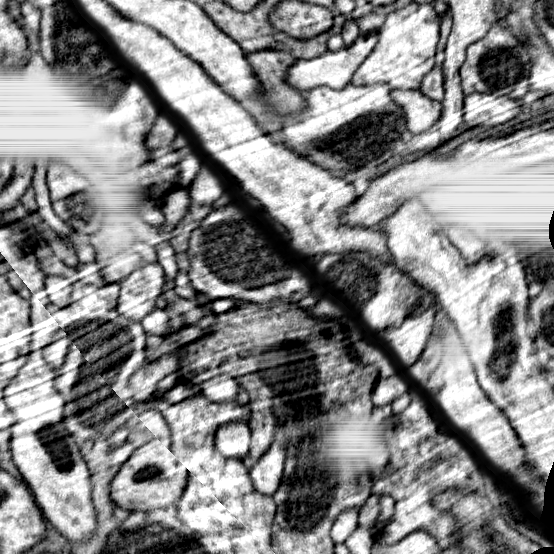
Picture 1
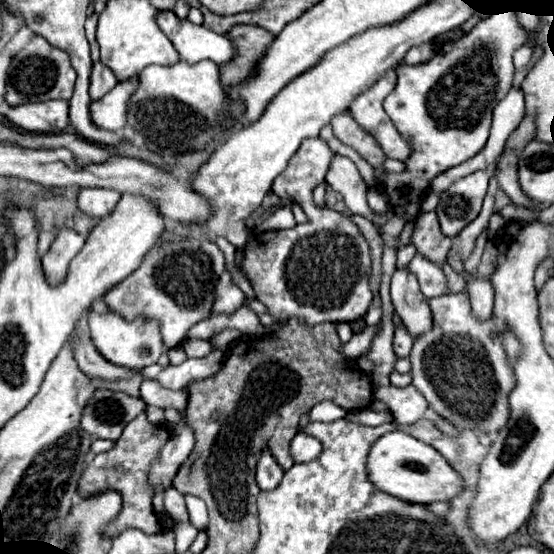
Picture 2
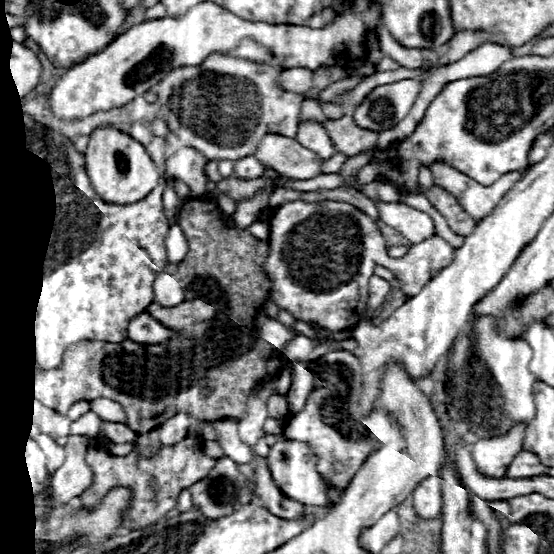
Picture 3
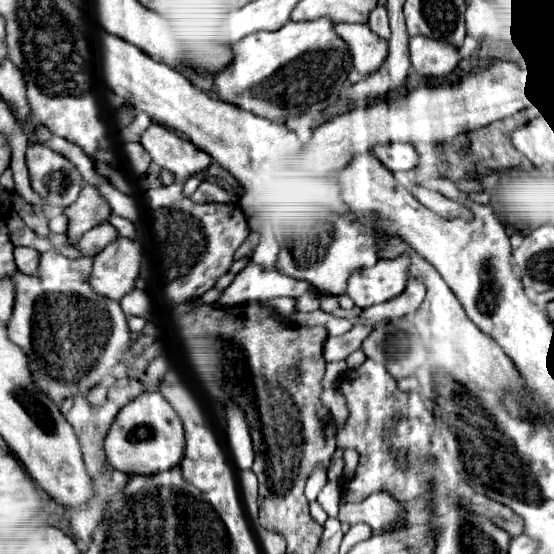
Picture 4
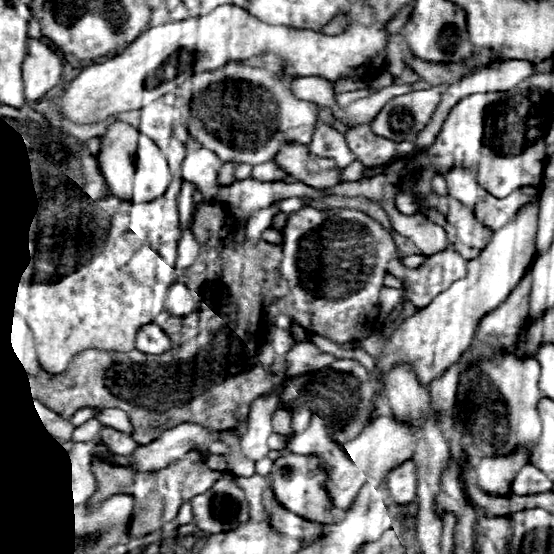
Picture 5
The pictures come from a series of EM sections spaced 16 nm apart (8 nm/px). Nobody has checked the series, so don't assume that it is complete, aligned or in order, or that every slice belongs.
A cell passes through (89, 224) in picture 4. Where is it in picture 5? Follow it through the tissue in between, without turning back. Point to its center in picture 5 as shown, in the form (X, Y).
(370, 151)

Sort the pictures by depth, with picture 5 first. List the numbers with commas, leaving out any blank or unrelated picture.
5, 2, 3, 1, 4

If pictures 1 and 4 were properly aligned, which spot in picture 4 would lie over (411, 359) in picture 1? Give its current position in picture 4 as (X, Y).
(394, 292)

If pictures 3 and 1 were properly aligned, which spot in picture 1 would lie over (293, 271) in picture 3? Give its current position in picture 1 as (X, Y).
(272, 278)

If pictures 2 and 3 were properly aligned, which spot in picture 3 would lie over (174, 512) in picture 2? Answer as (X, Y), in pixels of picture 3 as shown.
(109, 434)

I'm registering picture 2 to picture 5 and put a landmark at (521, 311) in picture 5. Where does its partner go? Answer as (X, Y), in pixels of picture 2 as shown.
(265, 76)

